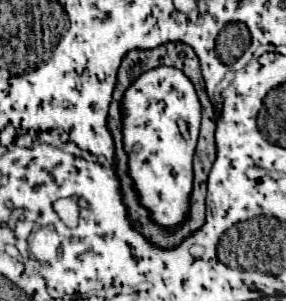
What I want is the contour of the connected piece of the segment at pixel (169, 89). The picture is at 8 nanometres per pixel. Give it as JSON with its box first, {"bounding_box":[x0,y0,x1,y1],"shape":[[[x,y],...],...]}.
{"bounding_box":[123,65,201,229],"shape":[[[159,65],[143,73],[123,97],[123,143],[135,189],[155,223],[169,229],[183,223],[183,215],[187,215],[187,195],[191,195],[193,183],[191,161],[199,123],[201,105],[193,83],[175,67]]]}

